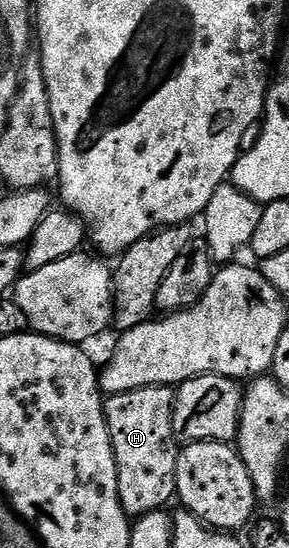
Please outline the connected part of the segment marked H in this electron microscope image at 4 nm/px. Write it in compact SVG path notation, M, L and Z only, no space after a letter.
M149 386L148 388L140 388L132 392L120 392L119 394L109 395L105 399L106 407L106 423L108 424L108 432L112 440L112 452L116 456L116 480L118 481L118 499L124 508L127 518L137 520L143 518L146 514L151 514L157 510L166 510L169 502L175 501L178 485L176 484L176 464L178 463L178 451L180 449L179 439L174 437L174 395L175 391L169 386Z

